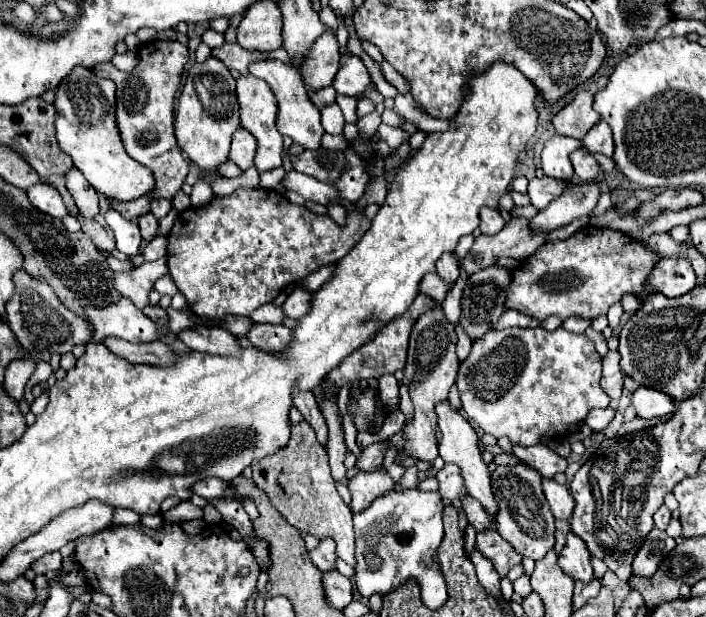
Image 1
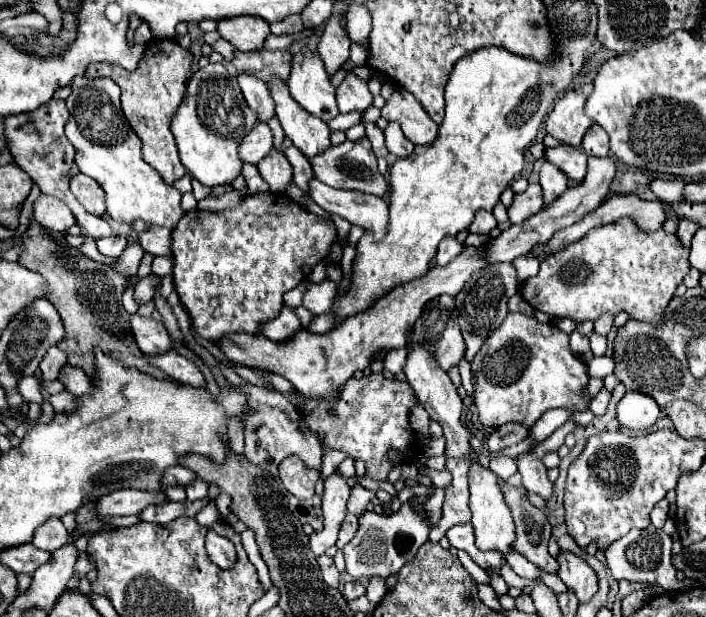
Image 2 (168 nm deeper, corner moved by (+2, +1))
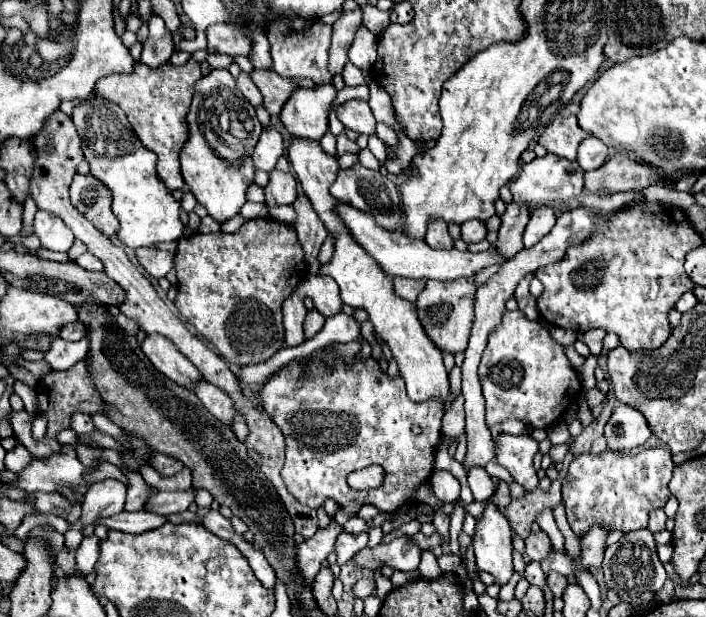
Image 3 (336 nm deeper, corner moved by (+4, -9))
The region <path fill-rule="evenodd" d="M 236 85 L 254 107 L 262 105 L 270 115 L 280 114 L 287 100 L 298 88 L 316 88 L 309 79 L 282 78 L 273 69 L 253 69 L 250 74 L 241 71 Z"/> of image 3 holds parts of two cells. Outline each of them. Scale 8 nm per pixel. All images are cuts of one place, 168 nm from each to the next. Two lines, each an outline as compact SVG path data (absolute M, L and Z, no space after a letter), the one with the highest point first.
M253 69L250 76L261 93L262 106L270 115L280 114L287 100L298 88L316 88L316 85L309 79L282 78L273 69Z
M242 72L237 76L236 85L241 90L243 96L254 106L262 105L261 93L259 89L251 80L250 74L247 72Z

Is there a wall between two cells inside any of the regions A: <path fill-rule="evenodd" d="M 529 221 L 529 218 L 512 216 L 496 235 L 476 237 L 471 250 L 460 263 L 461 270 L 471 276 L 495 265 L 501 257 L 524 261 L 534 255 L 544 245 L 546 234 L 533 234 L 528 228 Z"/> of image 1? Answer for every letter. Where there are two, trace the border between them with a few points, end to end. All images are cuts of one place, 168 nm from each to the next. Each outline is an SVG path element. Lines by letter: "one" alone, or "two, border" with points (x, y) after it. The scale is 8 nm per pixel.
A: one

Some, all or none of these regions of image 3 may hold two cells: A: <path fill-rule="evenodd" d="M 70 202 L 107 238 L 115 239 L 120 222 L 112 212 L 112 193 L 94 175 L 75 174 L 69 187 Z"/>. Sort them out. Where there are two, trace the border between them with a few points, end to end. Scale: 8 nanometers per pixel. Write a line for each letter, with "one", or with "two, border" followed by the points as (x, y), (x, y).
A: one

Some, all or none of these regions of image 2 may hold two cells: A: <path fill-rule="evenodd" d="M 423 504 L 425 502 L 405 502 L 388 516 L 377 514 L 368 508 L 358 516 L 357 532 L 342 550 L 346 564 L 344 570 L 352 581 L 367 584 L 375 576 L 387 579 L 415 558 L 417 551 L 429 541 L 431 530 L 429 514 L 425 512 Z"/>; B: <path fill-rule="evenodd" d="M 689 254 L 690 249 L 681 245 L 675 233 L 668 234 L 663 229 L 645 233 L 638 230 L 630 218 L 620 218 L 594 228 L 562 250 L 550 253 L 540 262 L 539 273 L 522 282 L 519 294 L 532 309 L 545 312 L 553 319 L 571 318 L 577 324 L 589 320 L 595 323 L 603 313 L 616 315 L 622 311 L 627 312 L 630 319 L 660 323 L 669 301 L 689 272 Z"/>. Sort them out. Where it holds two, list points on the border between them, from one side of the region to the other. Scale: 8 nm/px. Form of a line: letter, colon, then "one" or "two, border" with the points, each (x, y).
A: one
B: one

